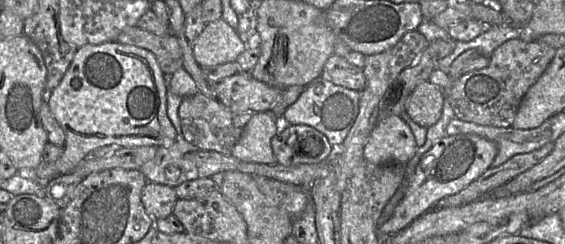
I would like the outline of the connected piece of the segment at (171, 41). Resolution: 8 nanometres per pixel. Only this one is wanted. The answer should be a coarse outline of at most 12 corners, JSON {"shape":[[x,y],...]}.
{"shape":[[137,26],[116,42],[152,52],[166,77],[183,67],[172,33],[156,35]]}

